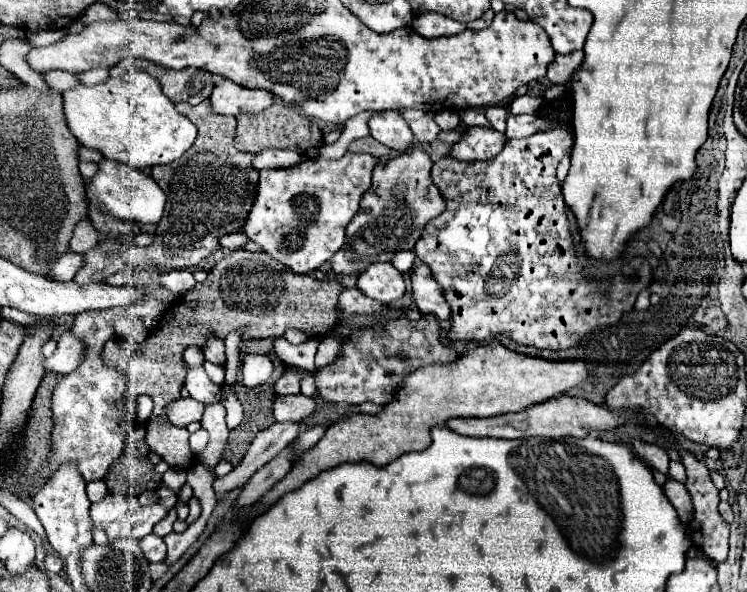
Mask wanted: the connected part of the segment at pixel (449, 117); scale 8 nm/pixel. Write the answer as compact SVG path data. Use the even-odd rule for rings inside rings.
M447 109L441 113L435 113L435 121L443 131L451 131L459 127L459 113L455 109Z

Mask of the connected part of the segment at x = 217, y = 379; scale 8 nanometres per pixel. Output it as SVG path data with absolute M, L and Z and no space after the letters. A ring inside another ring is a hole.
M203 361L203 369L205 369L205 373L209 375L209 379L211 379L213 383L217 383L217 385L223 385L223 375L225 375L223 367L219 367L219 365L213 365L213 363L209 363L209 361Z

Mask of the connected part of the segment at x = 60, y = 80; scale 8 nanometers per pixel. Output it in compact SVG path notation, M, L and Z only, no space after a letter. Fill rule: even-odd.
M53 71L53 73L45 73L45 81L51 89L57 89L59 93L67 91L67 89L73 89L79 85L79 79L77 75L71 75L67 71Z

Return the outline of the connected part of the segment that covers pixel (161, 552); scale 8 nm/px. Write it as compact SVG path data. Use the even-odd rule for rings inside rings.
M151 533L151 535L143 537L139 541L139 545L141 545L141 551L143 551L143 555L145 555L145 559L149 563L161 563L161 561L165 561L167 549L165 549L165 543L163 543L161 537L157 537L157 535Z

